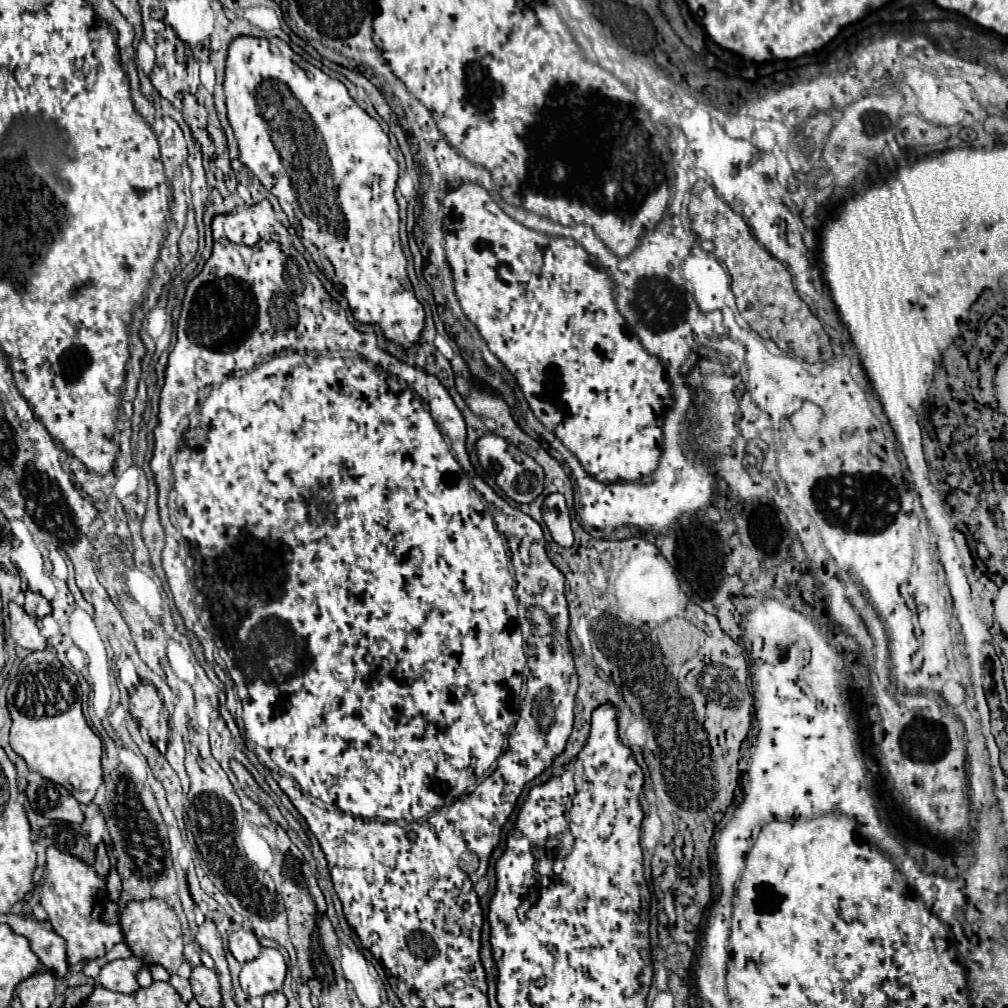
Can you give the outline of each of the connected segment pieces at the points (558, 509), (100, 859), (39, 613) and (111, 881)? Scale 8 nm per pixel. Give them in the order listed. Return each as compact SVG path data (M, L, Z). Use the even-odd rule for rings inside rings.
M550 494L544 500L542 516L544 516L544 522L546 522L554 542L560 546L566 546L566 548L572 546L574 534L570 528L570 514L568 514L568 508L566 508L562 494Z
M98 844L98 850L96 850L96 862L94 862L94 870L100 878L104 878L110 870L110 864L108 864L108 856L106 856L106 850L104 850L104 844Z
M26 590L24 610L26 610L26 614L28 614L28 616L44 618L44 616L48 616L48 614L52 612L52 606L50 606L50 602L48 602L44 596L40 596L40 594L32 592L32 590Z
M112 868L110 874L106 876L106 890L108 890L108 898L110 898L112 902L118 902L120 892L122 892L122 884L120 884L120 876L116 874L114 868Z

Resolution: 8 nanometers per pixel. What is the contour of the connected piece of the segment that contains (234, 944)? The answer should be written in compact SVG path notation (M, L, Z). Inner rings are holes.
M234 930L234 932L230 934L228 948L230 948L232 956L234 956L240 964L246 964L246 962L258 958L260 952L262 952L262 946L260 946L260 942L256 940L254 932L246 932L246 930Z

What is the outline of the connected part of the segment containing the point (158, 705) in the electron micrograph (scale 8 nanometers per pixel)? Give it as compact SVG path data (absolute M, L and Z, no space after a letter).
M140 684L130 696L130 714L142 726L150 740L156 744L168 740L168 710L162 706L162 700L156 694L156 688L150 684Z

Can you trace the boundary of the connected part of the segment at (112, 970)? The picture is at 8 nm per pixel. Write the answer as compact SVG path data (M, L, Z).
M130 956L126 960L114 960L106 966L106 988L112 992L132 994L140 986L136 982L138 972L144 968L144 960Z

